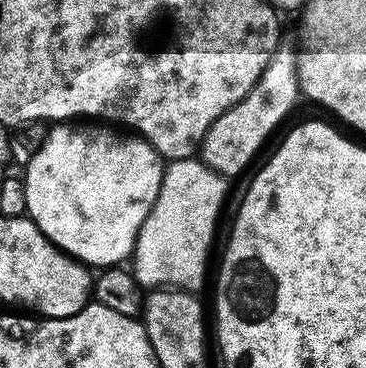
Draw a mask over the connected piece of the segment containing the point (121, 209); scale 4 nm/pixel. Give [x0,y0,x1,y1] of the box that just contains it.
[23,125,165,269]

